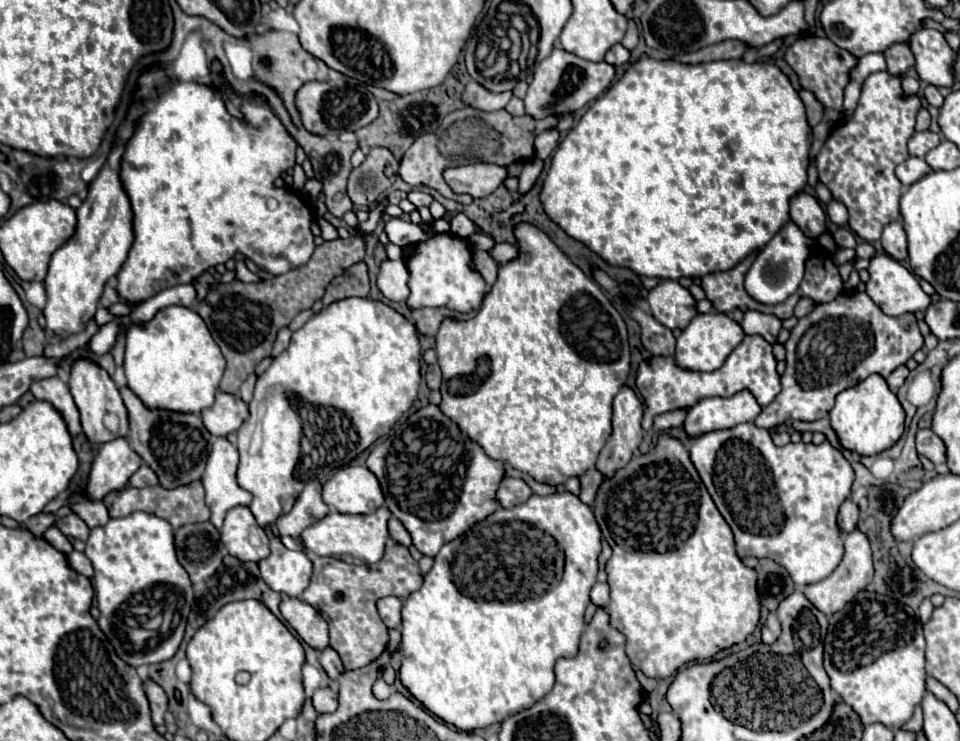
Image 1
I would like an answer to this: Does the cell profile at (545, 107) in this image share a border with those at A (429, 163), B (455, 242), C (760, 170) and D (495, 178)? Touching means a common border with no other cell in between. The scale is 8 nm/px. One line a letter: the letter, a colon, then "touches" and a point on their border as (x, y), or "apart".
A: touches (531, 116)
B: apart
C: touches (599, 95)
D: apart

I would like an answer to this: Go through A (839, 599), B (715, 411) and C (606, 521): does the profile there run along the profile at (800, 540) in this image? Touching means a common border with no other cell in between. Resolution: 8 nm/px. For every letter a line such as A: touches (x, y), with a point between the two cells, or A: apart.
A: touches (833, 569)
B: touches (723, 429)
C: touches (714, 503)

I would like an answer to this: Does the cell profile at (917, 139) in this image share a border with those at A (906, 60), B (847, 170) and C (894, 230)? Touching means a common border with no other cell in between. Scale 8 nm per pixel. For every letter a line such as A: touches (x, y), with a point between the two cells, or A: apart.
A: apart
B: touches (907, 143)
C: apart

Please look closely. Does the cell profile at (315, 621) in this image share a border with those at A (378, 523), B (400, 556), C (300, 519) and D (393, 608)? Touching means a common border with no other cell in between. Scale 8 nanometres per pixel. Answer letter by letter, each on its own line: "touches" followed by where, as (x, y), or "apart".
A: apart
B: touches (320, 615)
C: apart
D: apart

